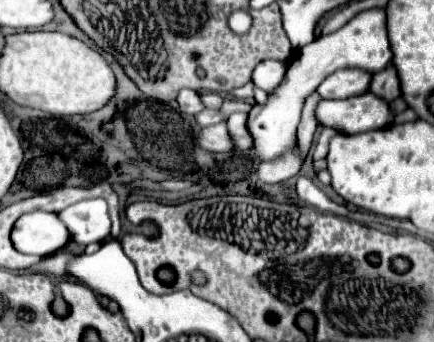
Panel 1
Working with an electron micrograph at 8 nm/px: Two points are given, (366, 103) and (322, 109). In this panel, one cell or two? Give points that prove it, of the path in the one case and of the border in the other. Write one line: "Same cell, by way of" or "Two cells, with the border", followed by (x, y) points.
Same cell, by way of (343, 112)

